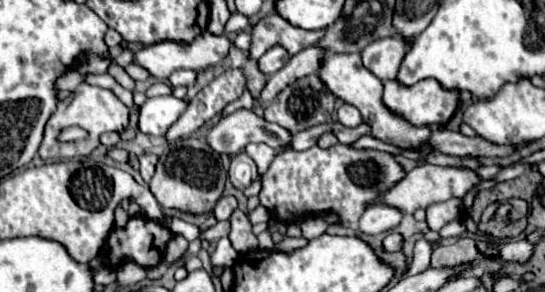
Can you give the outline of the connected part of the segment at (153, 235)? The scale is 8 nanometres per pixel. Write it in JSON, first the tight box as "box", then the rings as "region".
{"box":[105,214,171,268],"region":[[[143,214],[129,218],[127,228],[113,228],[105,244],[105,262],[117,268],[123,260],[135,260],[139,266],[151,268],[165,258],[171,230],[159,222],[147,220]]]}

